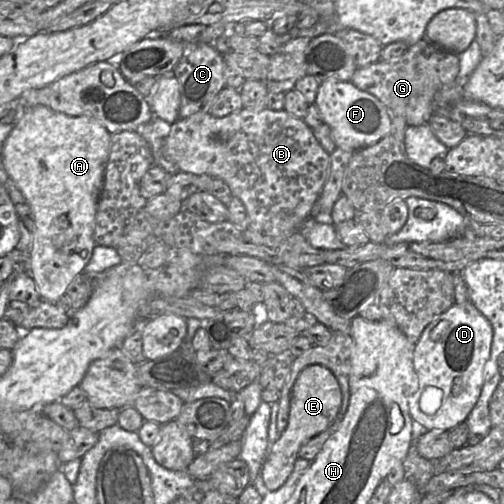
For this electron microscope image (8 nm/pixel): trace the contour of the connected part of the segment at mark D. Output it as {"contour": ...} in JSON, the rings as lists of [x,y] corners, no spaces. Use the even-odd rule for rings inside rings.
{"contour":[[[470,300],[454,304],[426,327],[415,344],[412,360],[417,389],[409,399],[409,411],[415,422],[427,431],[450,431],[467,421],[481,394],[484,367],[491,356],[492,341],[492,325]],[[456,379],[462,383],[459,394],[452,392]]]}

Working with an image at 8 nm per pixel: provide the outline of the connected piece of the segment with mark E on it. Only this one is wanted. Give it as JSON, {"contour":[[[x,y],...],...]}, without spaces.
{"contour":[[[322,365],[304,368],[292,389],[289,421],[284,432],[273,443],[263,461],[260,475],[269,491],[280,488],[291,474],[301,446],[325,431],[336,419],[342,401],[341,389],[333,373]]]}

